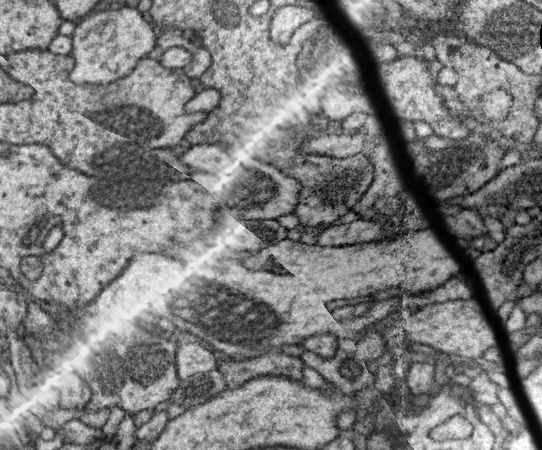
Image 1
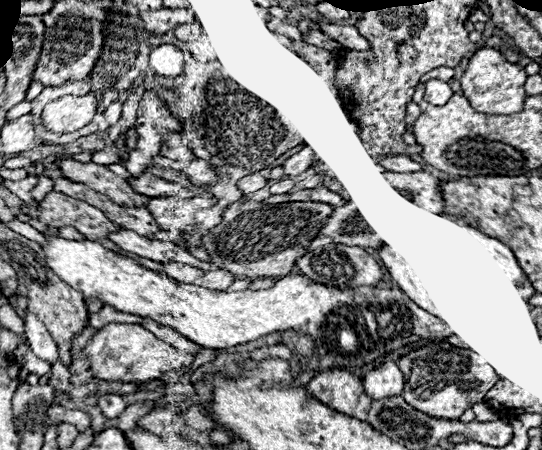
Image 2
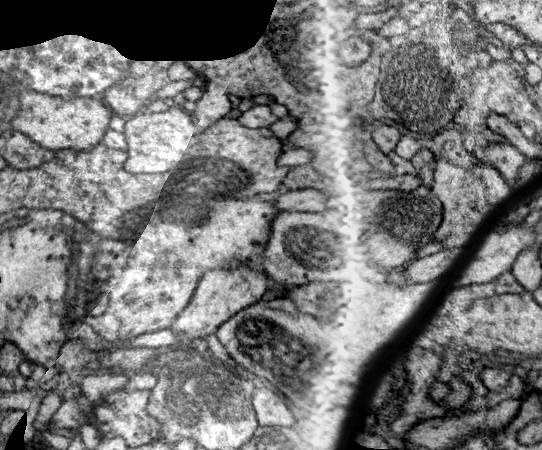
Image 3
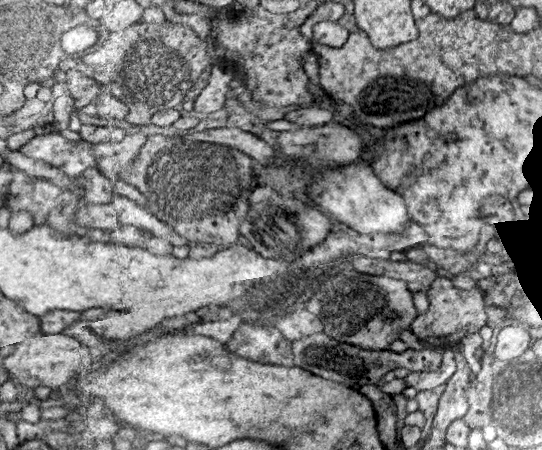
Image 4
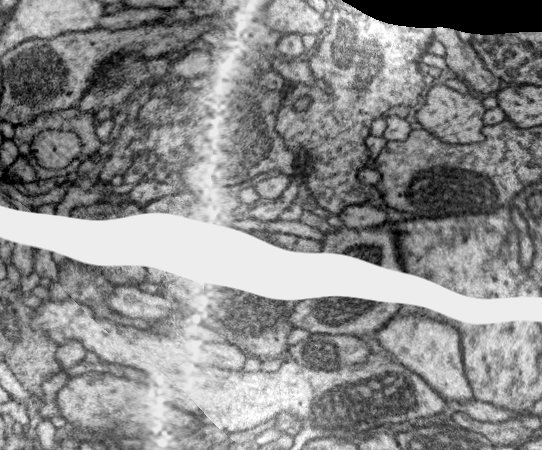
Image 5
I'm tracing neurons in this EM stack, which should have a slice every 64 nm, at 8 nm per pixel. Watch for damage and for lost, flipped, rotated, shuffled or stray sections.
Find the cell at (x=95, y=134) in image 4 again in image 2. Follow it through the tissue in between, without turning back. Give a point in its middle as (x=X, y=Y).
(x=150, y=186)

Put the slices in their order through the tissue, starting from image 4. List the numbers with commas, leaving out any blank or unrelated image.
4, 2, 5, 3, 1

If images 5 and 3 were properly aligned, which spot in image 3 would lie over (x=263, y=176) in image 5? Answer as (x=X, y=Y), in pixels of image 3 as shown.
(x=390, y=123)

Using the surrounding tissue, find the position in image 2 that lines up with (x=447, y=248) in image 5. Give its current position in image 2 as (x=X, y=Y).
(x=476, y=197)

